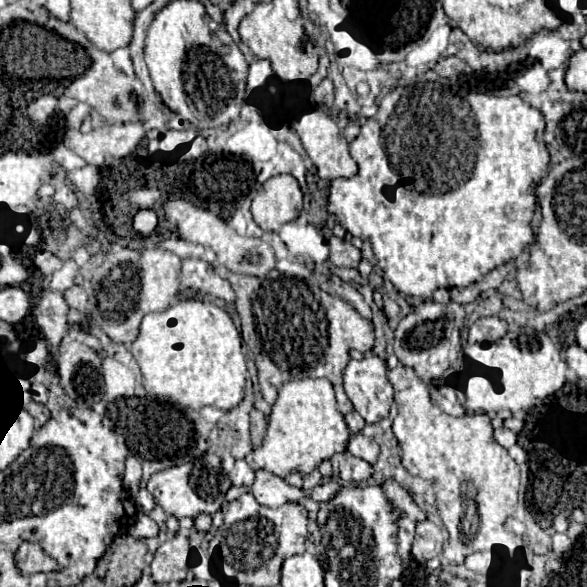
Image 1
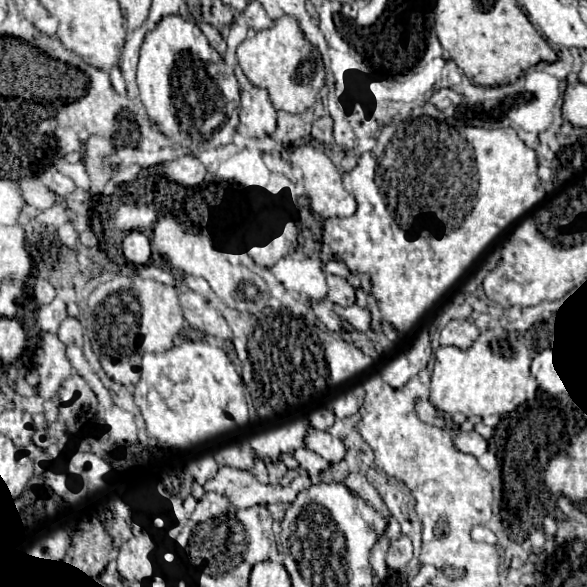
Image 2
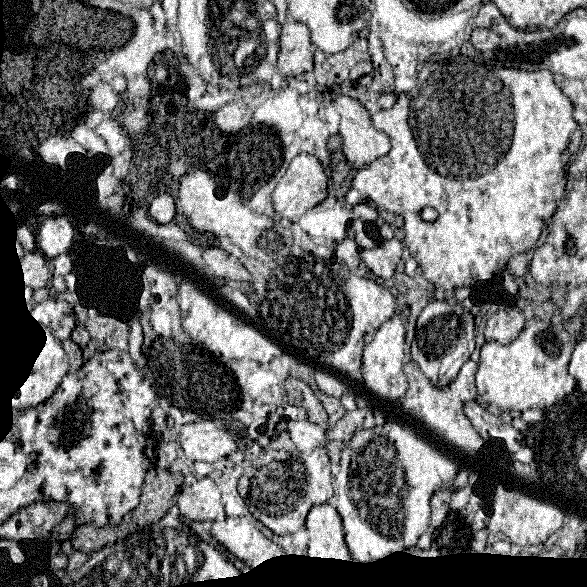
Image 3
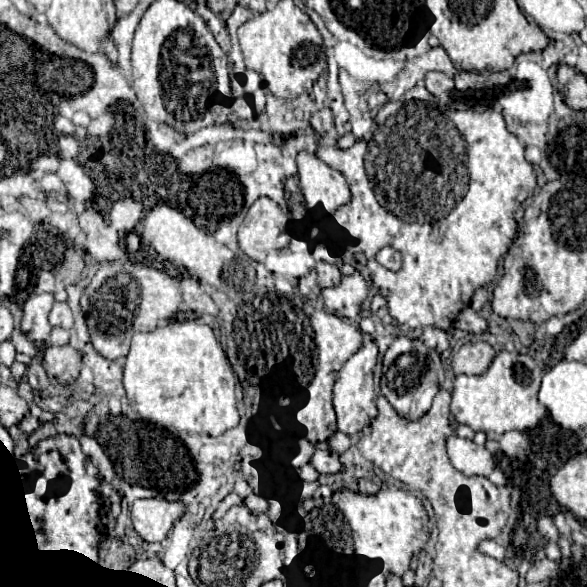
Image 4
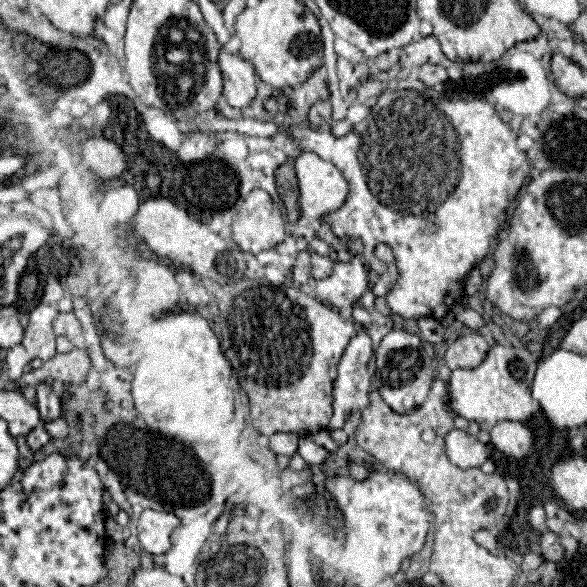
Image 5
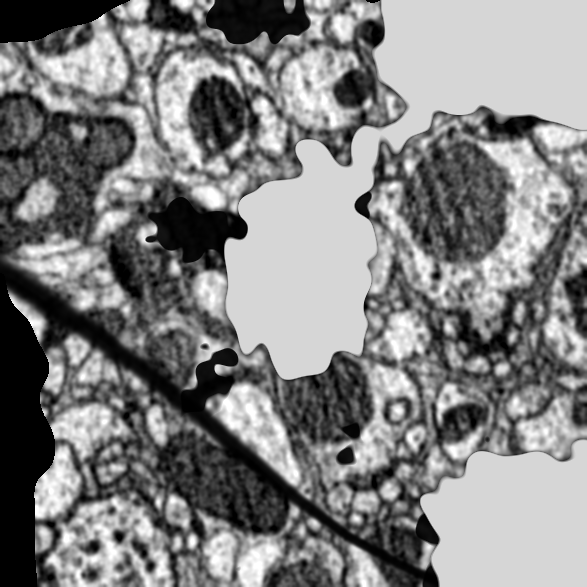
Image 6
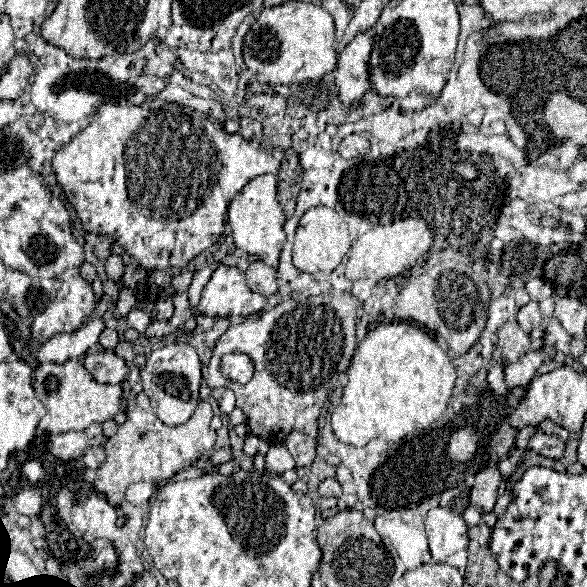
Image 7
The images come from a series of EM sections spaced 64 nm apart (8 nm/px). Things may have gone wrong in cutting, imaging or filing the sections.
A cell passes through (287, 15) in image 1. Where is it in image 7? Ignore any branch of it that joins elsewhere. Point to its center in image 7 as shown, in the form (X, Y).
(293, 43)

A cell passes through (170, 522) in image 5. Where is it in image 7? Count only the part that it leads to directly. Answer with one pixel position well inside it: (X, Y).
(446, 532)

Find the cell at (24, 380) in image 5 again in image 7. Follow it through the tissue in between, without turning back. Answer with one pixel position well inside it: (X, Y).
(513, 344)

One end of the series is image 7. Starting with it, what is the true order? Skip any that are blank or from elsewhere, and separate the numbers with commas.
7, 6, 5, 4, 3, 2, 1

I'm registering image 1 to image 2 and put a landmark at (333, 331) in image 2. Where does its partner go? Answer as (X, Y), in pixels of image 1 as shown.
(336, 292)

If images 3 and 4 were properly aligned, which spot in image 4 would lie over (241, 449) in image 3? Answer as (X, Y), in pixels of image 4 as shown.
(191, 524)

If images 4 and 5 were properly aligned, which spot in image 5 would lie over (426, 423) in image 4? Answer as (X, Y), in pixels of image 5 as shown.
(420, 414)

